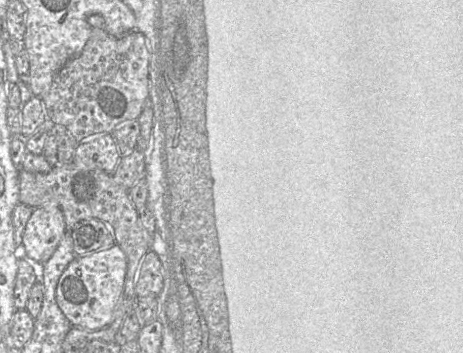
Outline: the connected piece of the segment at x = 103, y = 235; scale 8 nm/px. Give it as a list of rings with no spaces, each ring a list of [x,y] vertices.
[[[98,219],[81,220],[70,233],[77,256],[105,250],[116,244],[111,228]]]

